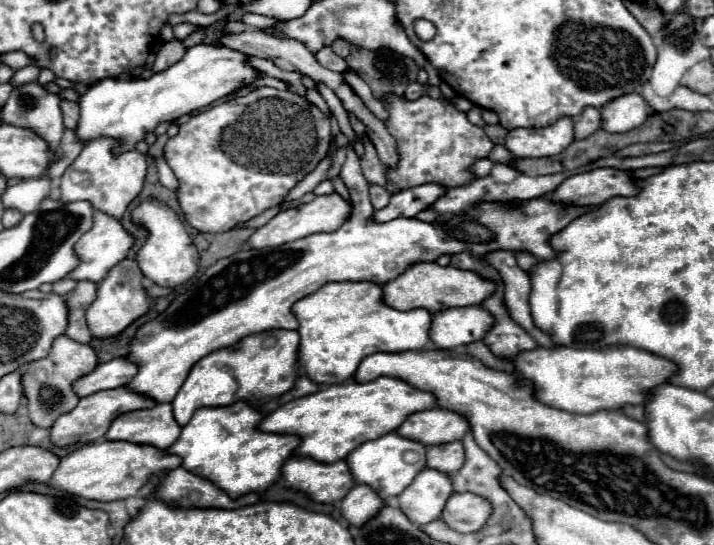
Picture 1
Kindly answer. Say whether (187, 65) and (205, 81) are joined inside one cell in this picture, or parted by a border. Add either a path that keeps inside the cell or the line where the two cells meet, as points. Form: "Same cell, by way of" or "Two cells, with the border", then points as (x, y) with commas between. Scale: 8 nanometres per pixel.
Same cell, by way of (209, 67)

